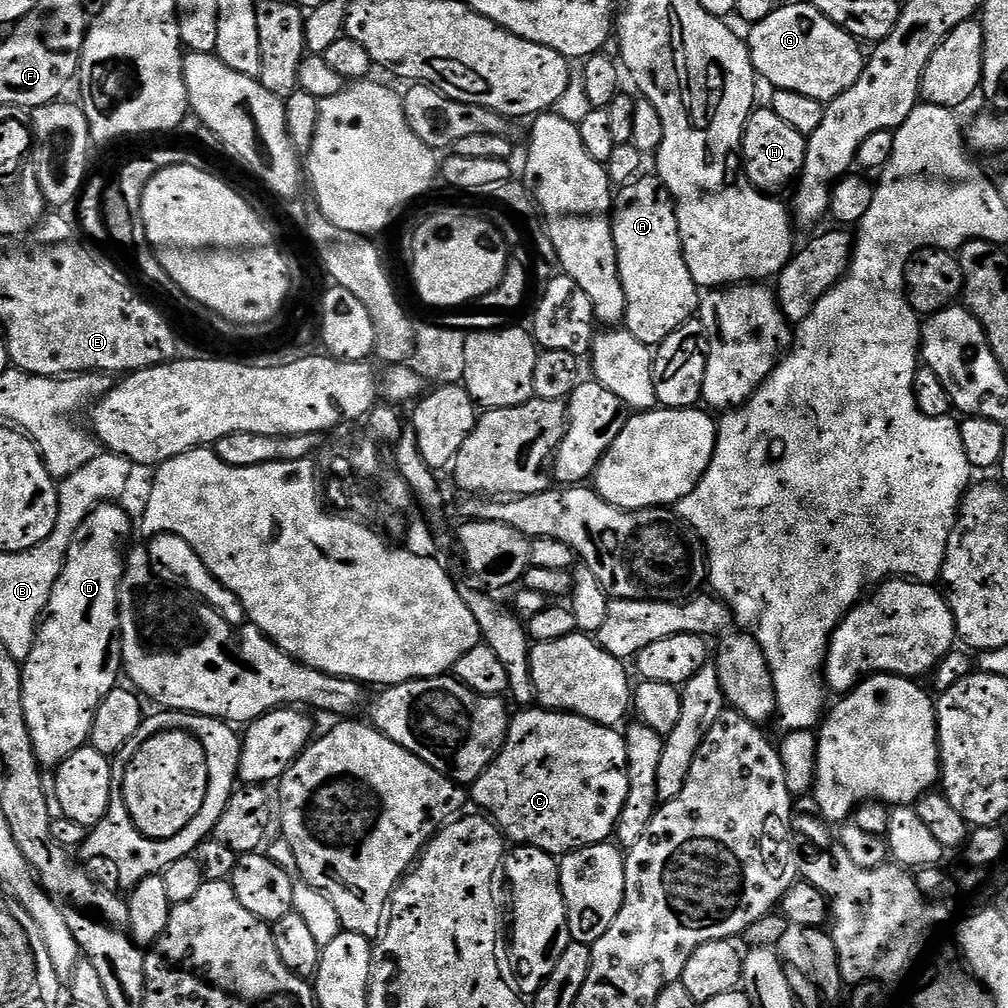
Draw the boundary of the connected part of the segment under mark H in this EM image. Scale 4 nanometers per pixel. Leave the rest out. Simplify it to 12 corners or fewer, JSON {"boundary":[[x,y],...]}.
{"boundary":[[771,107],[748,117],[742,176],[765,194],[799,177],[808,141]]}

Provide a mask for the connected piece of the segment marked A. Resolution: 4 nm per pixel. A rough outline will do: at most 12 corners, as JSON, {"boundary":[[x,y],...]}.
{"boundary":[[655,175],[611,215],[623,327],[662,343],[698,289],[676,206]]}

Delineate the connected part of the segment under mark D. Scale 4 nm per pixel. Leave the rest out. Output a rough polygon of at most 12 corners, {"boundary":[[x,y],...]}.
{"boundary":[[105,502],[74,530],[22,710],[45,769],[85,747],[122,661],[120,547]]}

